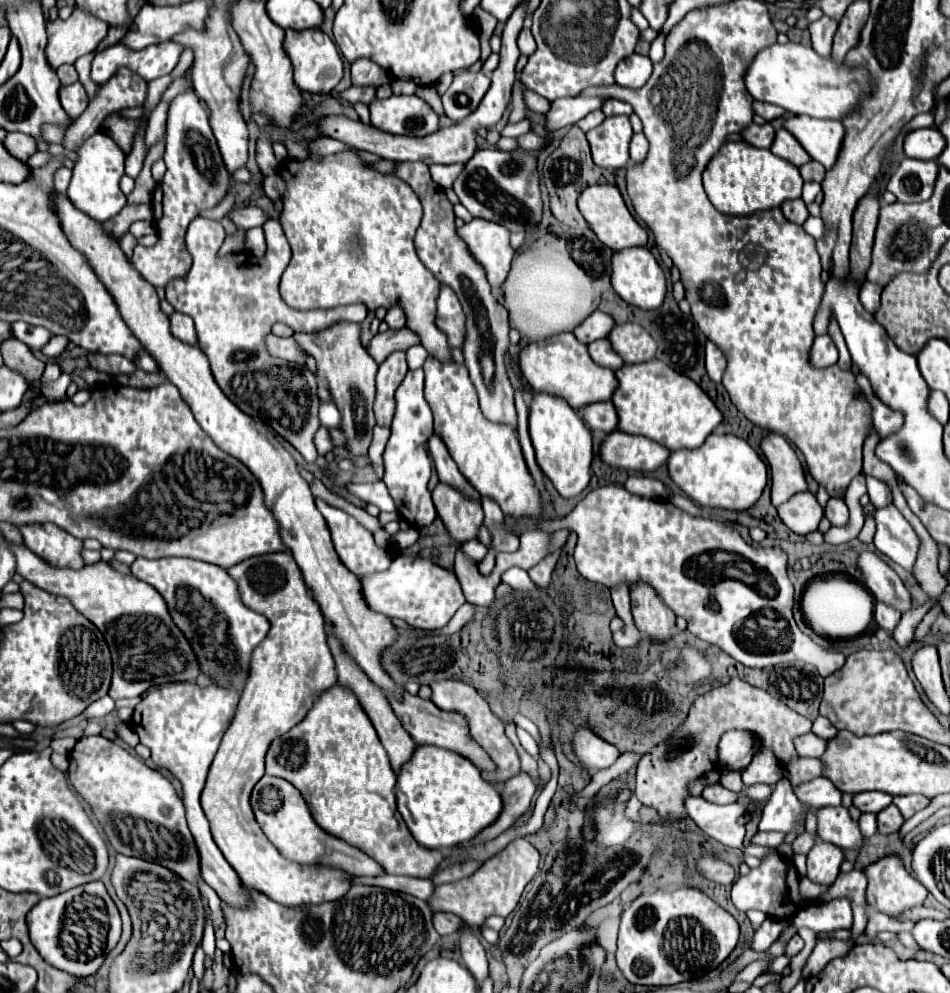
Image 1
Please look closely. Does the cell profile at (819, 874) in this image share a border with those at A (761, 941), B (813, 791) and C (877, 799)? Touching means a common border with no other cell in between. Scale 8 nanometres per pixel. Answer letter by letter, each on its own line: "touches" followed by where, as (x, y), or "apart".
A: apart
B: apart
C: apart

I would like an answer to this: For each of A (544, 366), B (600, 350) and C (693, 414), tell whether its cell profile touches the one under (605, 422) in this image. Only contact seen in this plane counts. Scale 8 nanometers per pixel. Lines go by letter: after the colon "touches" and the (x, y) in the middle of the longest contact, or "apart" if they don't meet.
A: touches (594, 402)
B: apart
C: touches (616, 413)

